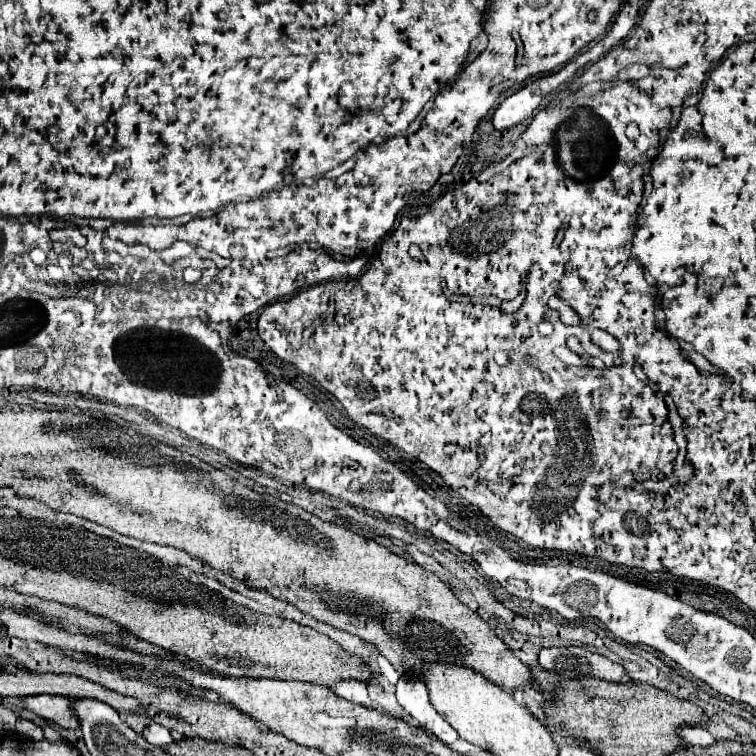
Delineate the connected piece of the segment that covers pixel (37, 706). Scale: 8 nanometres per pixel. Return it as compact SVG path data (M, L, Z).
M25 696L21 698L23 708L35 712L37 716L49 720L51 724L59 728L71 728L75 730L77 718L71 712L71 700L61 698L61 696Z

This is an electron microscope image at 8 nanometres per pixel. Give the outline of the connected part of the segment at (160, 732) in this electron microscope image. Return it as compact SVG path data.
M149 722L149 724L145 726L143 738L145 738L149 744L153 744L153 746L165 746L165 744L173 742L169 730L167 730L165 726L157 724L157 722Z

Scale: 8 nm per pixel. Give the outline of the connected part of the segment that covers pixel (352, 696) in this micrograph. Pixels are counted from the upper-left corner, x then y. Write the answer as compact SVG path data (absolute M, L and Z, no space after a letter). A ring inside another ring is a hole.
M341 682L341 684L335 684L333 690L347 698L347 700L353 700L353 702L359 702L363 706L369 706L369 694L367 694L367 684L363 682Z

